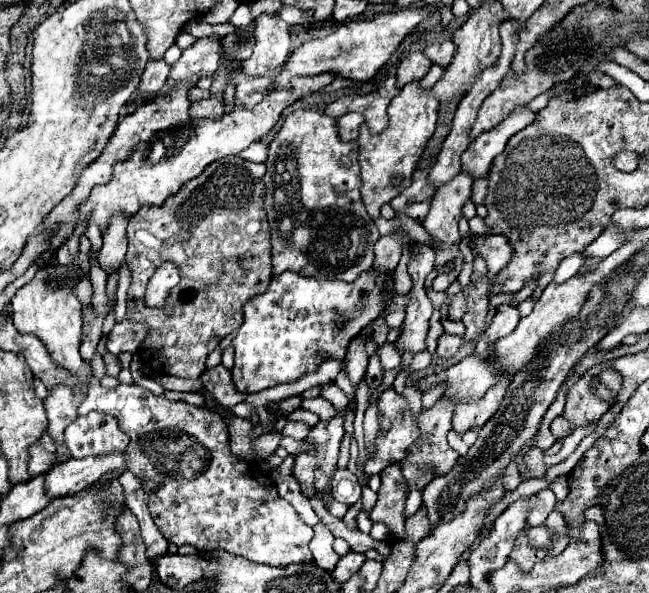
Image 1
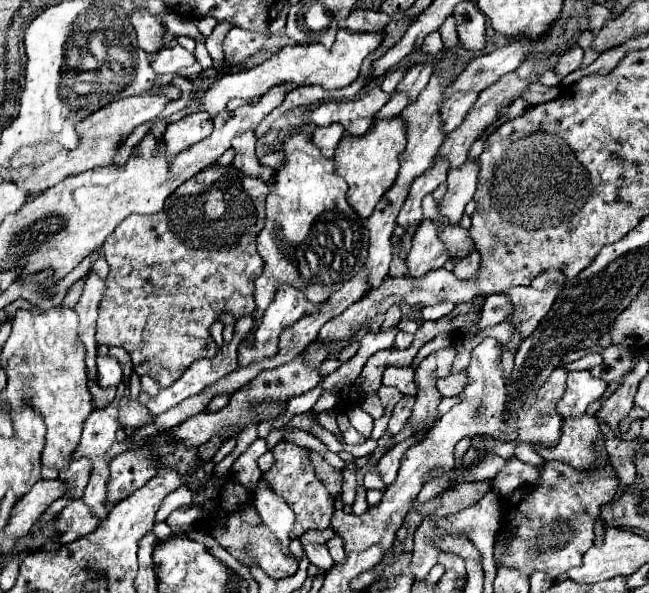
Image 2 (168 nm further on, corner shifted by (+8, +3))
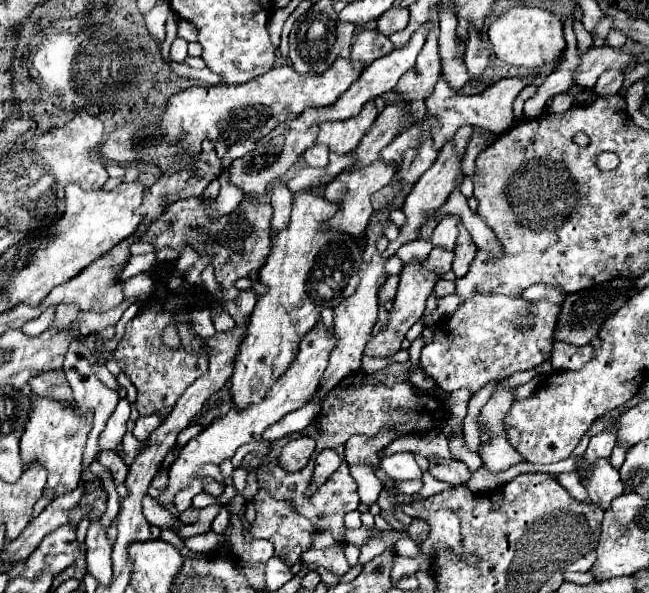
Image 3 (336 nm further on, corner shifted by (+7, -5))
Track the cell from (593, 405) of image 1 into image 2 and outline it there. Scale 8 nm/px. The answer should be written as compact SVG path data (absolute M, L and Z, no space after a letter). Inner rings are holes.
M579 415L579 417L565 417L561 427L561 441L557 447L545 449L535 445L533 449L545 459L559 459L569 463L575 469L591 469L597 461L591 443L597 441L601 429L593 415Z

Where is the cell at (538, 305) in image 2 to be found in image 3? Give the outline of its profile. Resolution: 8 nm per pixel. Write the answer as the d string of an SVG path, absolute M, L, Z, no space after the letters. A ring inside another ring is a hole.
M476 295L464 301L452 317L438 321L438 325L434 327L432 343L426 343L422 349L420 365L446 393L452 393L460 387L468 387L472 393L476 393L490 379L512 375L516 371L534 369L542 361L548 361L552 353L552 333L556 329L558 315L560 307L550 303L530 303L524 301L522 297L506 297L506 295L488 295L488 297Z

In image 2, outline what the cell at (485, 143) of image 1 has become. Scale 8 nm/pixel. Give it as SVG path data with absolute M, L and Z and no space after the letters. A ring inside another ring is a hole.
M467 159L463 167L451 169L447 177L447 193L443 201L439 203L439 213L449 219L451 225L457 225L465 205L473 199L475 187L477 187L477 175L479 175L479 163L477 159Z

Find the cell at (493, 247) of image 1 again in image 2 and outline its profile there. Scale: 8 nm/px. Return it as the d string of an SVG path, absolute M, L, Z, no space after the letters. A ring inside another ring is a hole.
M439 225L439 237L445 243L447 251L457 259L467 257L467 253L473 247L469 231L459 225Z

